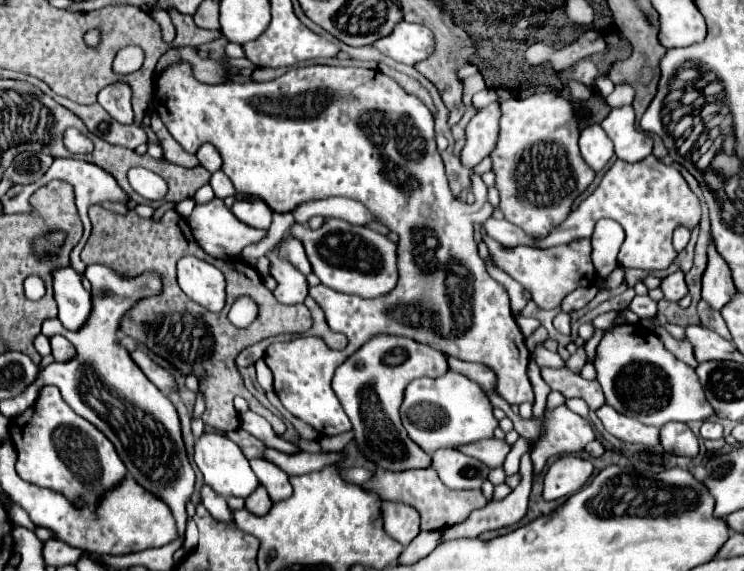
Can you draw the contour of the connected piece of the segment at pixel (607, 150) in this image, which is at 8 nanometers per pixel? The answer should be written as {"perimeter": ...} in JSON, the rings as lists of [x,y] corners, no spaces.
{"perimeter":[[[601,125],[585,127],[581,131],[579,147],[581,147],[583,159],[595,171],[601,171],[609,163],[609,159],[613,157],[613,143],[611,143],[611,139],[607,137],[607,133],[603,131]]]}

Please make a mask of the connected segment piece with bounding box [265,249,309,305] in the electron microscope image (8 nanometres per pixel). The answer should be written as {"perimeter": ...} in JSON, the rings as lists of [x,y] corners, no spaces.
{"perimeter":[[[273,249],[271,253],[265,255],[271,263],[271,277],[277,281],[277,287],[273,291],[275,299],[279,303],[285,305],[293,305],[293,303],[303,303],[309,291],[307,285],[307,277],[303,273],[299,273],[289,259],[281,257],[277,249]]]}

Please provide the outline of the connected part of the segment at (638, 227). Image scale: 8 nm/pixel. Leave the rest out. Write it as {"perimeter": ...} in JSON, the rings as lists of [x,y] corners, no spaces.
{"perimeter":[[[649,155],[639,163],[627,163],[617,159],[611,165],[611,169],[603,175],[601,185],[575,211],[569,213],[563,225],[555,227],[555,231],[551,231],[551,235],[543,239],[535,239],[527,235],[521,227],[515,227],[505,219],[499,221],[489,217],[483,223],[483,227],[489,237],[493,237],[505,247],[517,247],[517,245],[557,247],[577,239],[591,237],[595,221],[603,217],[615,219],[625,229],[625,241],[617,256],[621,267],[647,269],[647,271],[664,270],[673,263],[677,254],[672,245],[673,229],[677,225],[687,225],[689,229],[693,229],[701,217],[701,203],[697,195],[689,189],[683,175],[673,165],[665,165],[655,155]]]}

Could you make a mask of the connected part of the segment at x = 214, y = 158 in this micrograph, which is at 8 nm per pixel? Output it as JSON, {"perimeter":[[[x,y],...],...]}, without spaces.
{"perimeter":[[[201,145],[201,149],[197,151],[197,159],[209,173],[219,171],[221,165],[223,165],[223,159],[221,159],[219,151],[213,145]]]}

